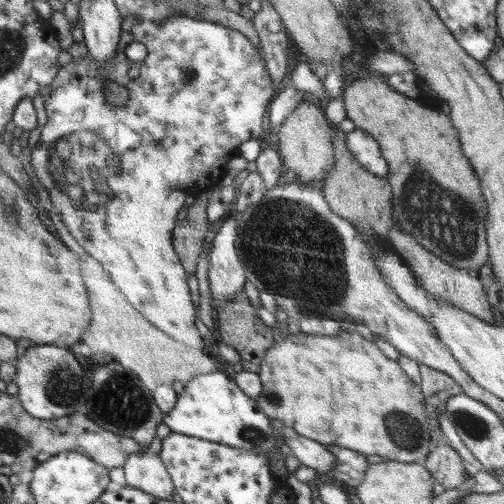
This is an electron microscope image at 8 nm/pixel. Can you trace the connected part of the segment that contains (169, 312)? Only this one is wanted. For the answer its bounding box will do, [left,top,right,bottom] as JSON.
[31,15,276,351]

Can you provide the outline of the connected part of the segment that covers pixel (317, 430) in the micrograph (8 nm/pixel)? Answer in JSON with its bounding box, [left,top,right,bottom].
[256,330,430,464]

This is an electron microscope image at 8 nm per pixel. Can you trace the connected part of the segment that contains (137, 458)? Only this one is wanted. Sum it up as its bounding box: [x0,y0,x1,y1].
[124,452,175,500]

